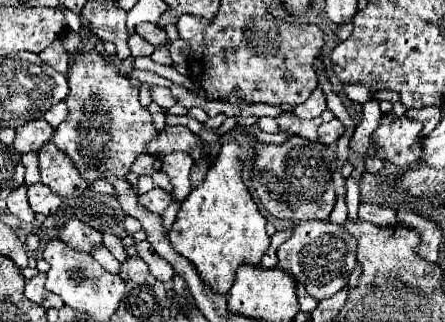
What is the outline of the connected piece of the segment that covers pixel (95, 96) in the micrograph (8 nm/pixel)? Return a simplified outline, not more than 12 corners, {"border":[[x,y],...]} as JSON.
{"border":[[76,53],[52,143],[88,189],[158,135],[112,61]]}

